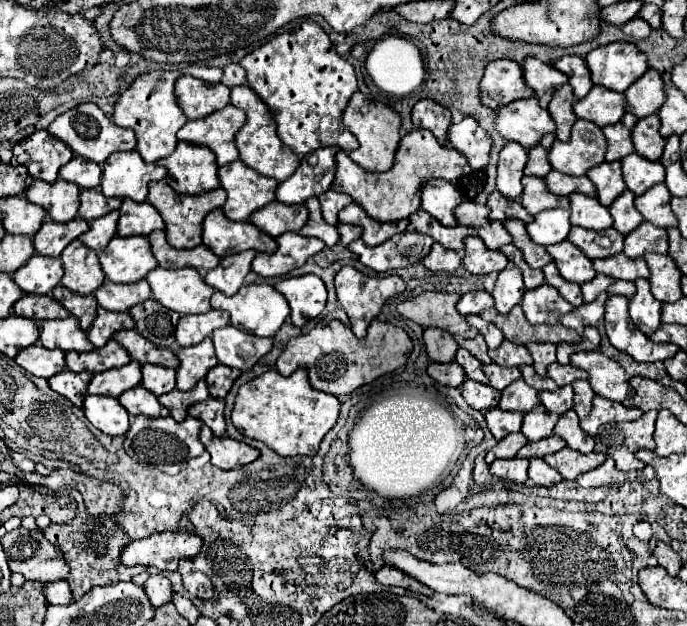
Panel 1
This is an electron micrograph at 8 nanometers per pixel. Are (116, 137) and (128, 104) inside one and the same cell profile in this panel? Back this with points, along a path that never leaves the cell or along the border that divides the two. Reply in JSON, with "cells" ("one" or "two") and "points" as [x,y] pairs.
{"cells":"two","points":[[111,118],[119,127],[129,128],[135,132],[137,140],[136,150]]}

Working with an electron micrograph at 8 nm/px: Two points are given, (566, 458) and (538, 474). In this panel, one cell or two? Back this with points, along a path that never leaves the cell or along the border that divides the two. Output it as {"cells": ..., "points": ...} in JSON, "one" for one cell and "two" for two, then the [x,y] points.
{"cells":"two","points":[[543,458],[551,467],[553,467],[553,469],[556,469],[557,471],[559,471],[559,473],[561,473],[564,480]]}

